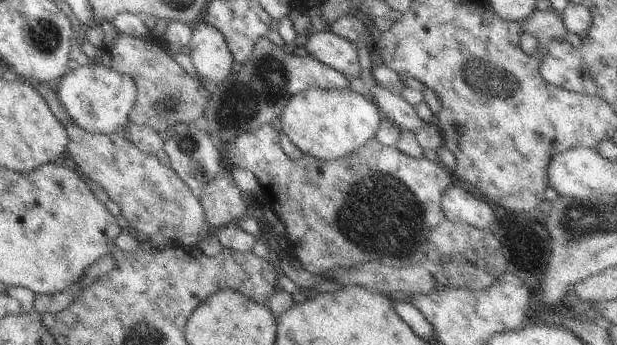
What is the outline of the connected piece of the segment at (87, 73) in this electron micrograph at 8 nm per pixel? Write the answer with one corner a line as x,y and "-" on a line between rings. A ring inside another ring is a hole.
83,61
81,66
69,70
57,86
58,98
77,125
87,133
125,133
129,126
129,115
137,101
137,85
129,75
111,69
107,61
95,63

